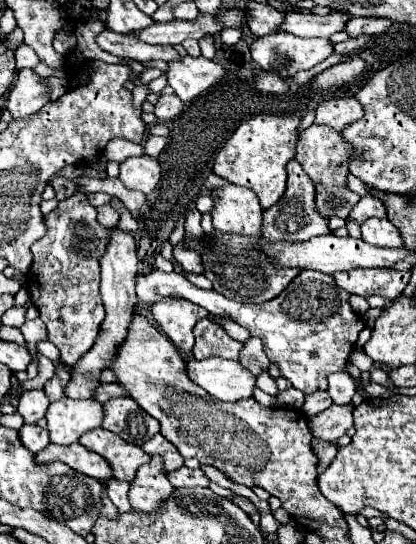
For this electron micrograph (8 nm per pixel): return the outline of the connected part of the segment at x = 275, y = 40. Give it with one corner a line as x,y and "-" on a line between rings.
289,33
261,37
251,45
253,61
281,77
293,77
299,71
311,69
331,53
333,43
329,39
305,39

